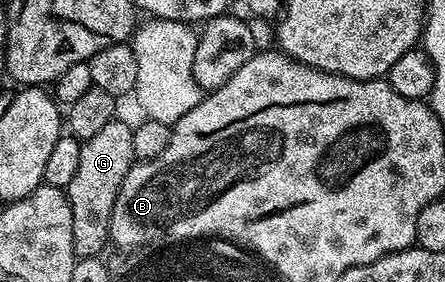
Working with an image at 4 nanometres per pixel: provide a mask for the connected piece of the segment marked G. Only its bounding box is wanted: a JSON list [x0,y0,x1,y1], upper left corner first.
[66,117,136,257]

